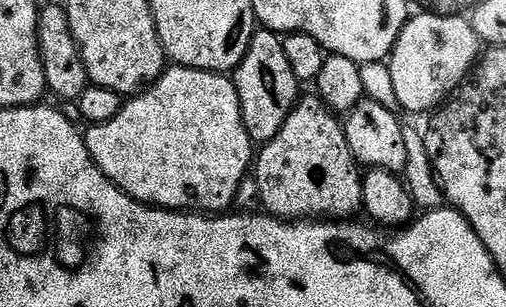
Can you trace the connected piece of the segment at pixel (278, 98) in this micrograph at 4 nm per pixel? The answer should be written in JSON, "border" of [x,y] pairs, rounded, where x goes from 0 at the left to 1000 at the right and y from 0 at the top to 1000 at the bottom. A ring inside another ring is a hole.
{"border":[[[506,94],[502,117],[492,130],[488,179],[460,231],[460,264],[476,339],[480,401],[498,466],[536,463],[540,443],[555,430],[555,404],[563,404],[563,391],[579,365],[583,336],[595,316],[595,296],[591,296],[595,270],[587,248],[579,248],[579,221],[571,221],[559,124],[540,98]]]}

